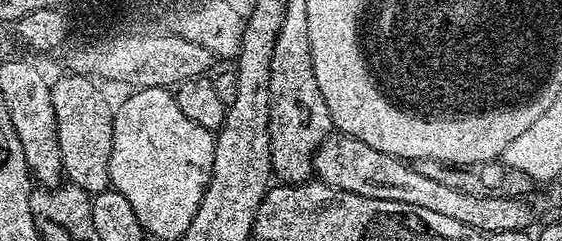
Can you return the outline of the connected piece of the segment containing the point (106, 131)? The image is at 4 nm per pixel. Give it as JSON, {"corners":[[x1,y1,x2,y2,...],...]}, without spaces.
{"corners":[[71,72,65,73,65,78,55,79,52,82,52,103,54,104,54,112,56,113,56,131,58,132,58,148,62,148,62,162,64,164,63,177,69,183,78,188,82,188,90,195,98,195,103,190,111,187,112,181,110,180,110,154,112,152,112,119,114,117,113,103,108,103,108,98,99,90,101,87,97,85,93,79,85,78,83,74,74,74]]}

